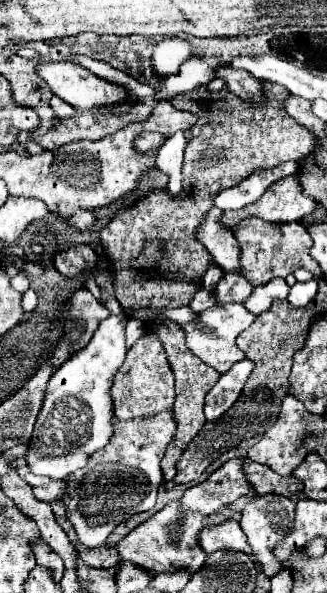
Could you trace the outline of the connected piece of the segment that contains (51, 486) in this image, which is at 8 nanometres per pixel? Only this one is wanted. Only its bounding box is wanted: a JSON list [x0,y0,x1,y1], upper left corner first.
[18,465,66,505]

